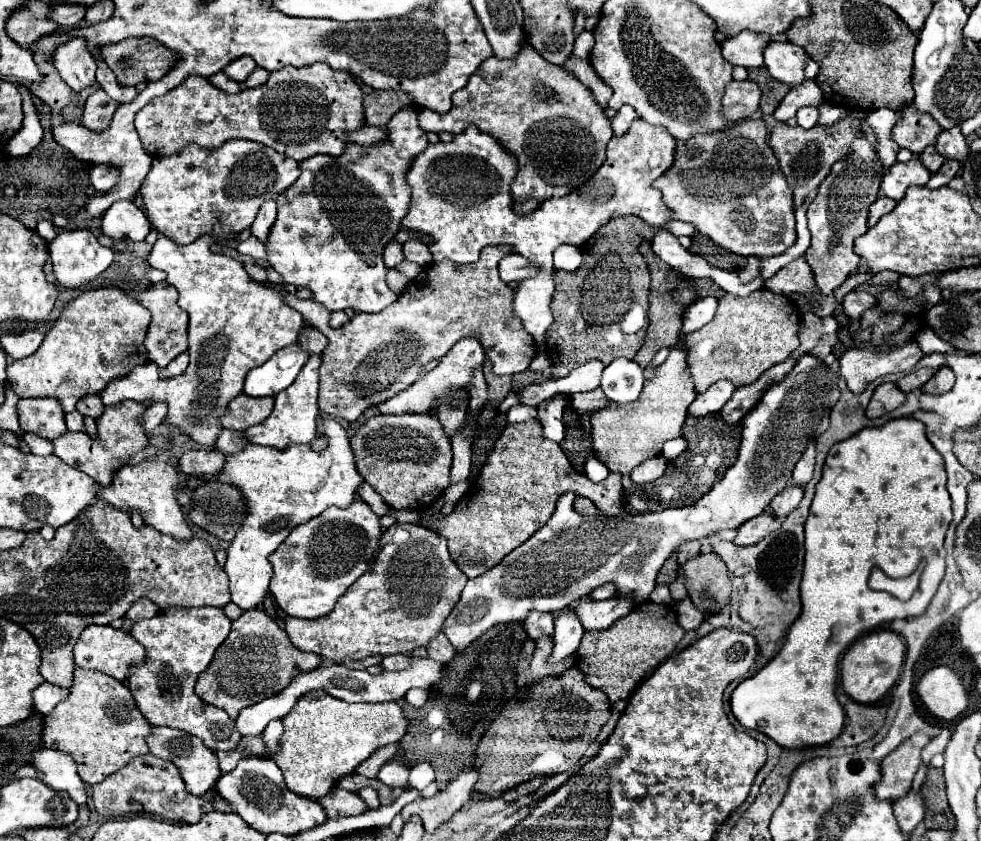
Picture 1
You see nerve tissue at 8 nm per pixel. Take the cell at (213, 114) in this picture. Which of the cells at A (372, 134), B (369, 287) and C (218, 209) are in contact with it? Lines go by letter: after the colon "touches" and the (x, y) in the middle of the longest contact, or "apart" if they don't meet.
A: touches (350, 129)
B: touches (324, 154)
C: touches (229, 140)

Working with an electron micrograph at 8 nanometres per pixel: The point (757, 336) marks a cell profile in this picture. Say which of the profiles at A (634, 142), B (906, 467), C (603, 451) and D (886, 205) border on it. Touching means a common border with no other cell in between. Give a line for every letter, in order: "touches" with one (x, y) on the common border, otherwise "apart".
A: touches (745, 295)
B: apart
C: touches (687, 368)
D: apart

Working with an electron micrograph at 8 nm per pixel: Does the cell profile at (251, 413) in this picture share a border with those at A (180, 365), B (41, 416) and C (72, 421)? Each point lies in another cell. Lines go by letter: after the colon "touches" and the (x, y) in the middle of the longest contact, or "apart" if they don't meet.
A: apart
B: apart
C: apart

